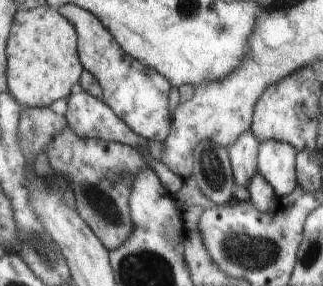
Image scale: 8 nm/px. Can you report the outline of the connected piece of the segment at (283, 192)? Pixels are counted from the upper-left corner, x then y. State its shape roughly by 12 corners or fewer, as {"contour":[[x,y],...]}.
{"contour":[[268,140],[258,150],[258,174],[288,198],[296,188],[298,150]]}

